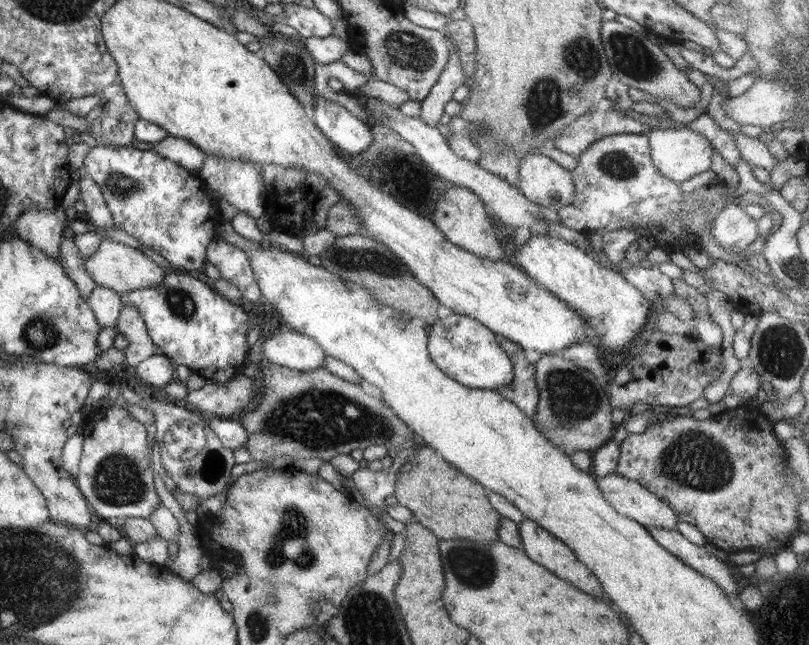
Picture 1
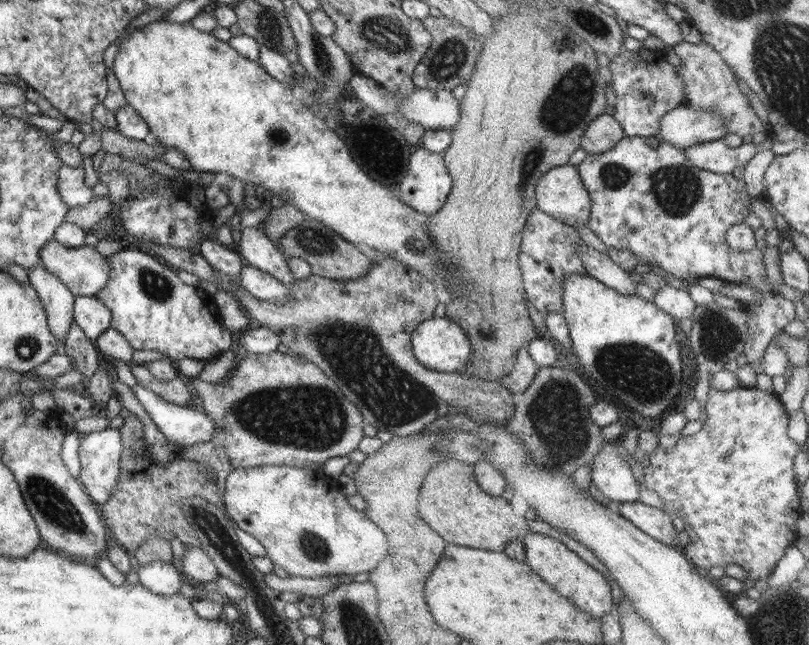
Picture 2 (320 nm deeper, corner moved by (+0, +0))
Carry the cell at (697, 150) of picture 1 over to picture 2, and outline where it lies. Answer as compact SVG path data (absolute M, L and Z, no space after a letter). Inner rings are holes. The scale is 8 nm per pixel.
M723 139L698 143L684 150L688 160L699 169L709 170L716 174L732 174L736 168L748 164L757 153L753 144L743 144L732 148Z

